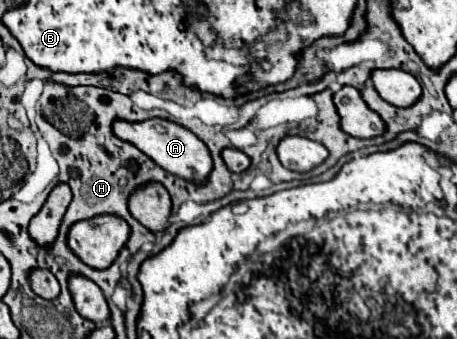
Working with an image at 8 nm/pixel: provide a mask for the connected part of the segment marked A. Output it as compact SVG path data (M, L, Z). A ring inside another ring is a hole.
M152 118L146 122L124 122L124 120L116 120L112 126L114 134L120 140L126 140L130 144L134 144L136 148L140 148L146 156L150 156L160 168L164 168L166 172L180 176L192 184L204 184L208 182L208 176L212 172L212 156L208 146L196 136L192 134L188 128L174 124L170 120L162 120L162 118Z

